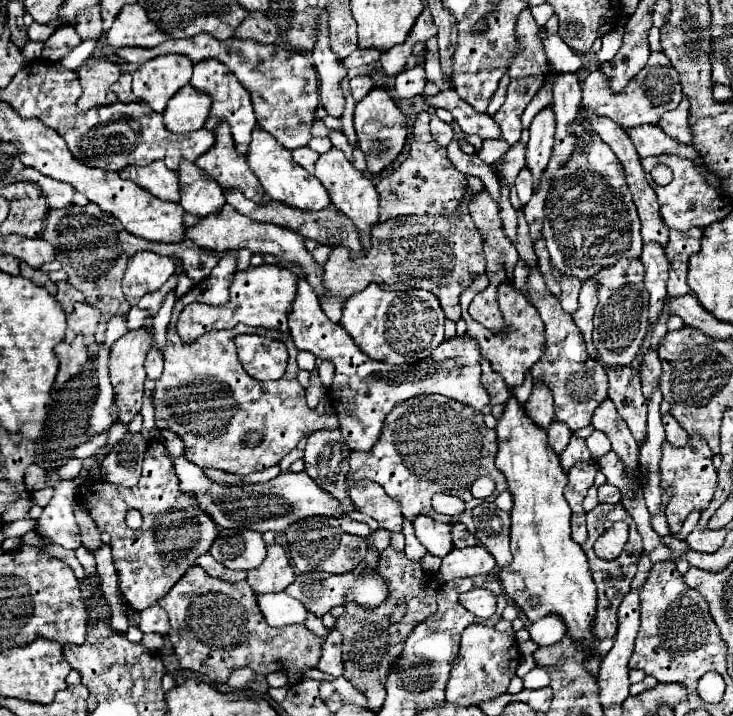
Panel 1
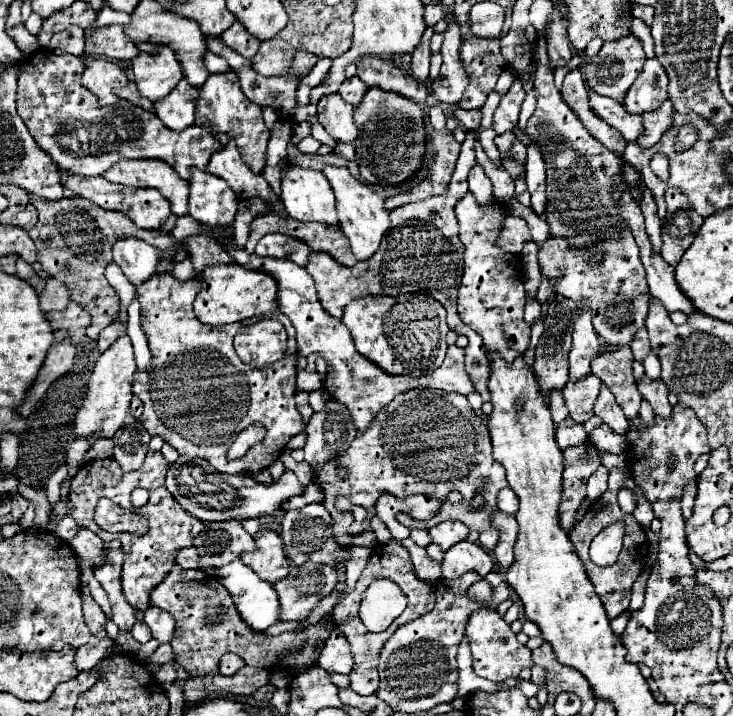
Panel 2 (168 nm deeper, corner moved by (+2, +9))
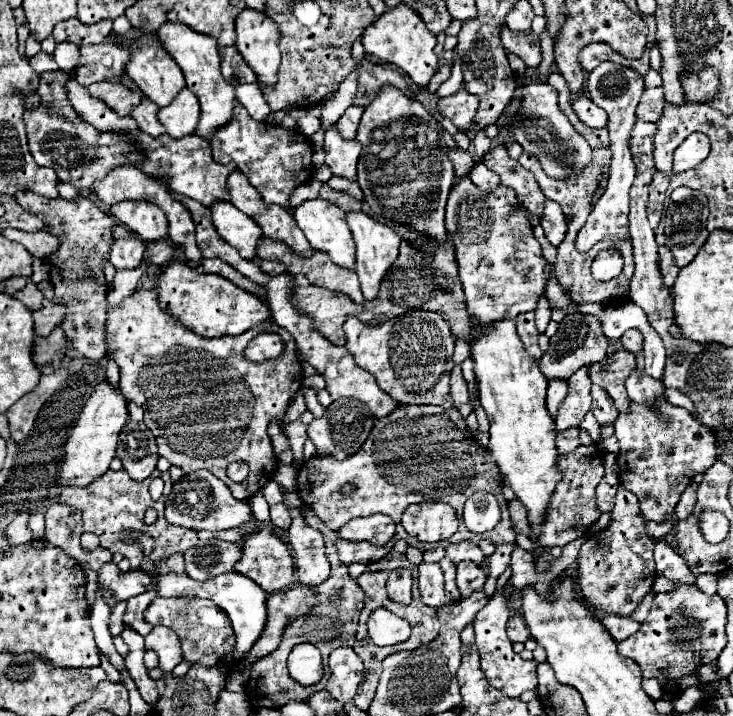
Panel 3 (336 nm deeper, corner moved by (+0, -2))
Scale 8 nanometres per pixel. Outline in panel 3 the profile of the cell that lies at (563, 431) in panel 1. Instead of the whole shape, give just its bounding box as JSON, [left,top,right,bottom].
[547,378,567,416]

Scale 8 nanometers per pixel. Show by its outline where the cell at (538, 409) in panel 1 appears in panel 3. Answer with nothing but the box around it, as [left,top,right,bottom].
[539,314,607,378]

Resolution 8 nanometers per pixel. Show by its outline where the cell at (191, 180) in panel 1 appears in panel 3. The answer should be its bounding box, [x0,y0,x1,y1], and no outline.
[211,202,263,260]

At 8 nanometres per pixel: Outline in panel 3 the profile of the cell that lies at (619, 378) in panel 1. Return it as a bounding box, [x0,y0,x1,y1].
[589,348,635,412]

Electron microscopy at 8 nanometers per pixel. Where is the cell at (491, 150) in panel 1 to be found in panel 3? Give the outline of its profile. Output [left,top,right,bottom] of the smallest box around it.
[483,144,545,218]

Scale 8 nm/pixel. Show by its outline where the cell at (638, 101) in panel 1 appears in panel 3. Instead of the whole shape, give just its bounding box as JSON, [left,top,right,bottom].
[637,88,665,122]

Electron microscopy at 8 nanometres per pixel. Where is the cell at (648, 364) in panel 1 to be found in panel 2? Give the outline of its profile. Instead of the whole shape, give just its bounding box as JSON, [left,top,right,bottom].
[631,329,651,363]

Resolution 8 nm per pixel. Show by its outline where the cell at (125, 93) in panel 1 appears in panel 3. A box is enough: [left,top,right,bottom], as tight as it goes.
[131,98,165,136]

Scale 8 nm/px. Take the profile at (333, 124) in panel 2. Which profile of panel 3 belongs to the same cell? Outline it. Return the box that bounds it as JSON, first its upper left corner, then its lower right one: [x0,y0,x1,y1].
[325,128,361,180]

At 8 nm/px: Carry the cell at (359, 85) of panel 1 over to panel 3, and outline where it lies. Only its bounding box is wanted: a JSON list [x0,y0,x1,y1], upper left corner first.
[337,106,363,140]

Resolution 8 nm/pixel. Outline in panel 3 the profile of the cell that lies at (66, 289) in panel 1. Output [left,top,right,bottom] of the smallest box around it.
[33,300,65,336]

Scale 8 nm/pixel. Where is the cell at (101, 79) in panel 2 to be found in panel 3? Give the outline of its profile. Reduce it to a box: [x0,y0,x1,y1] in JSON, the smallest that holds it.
[87,82,141,116]

